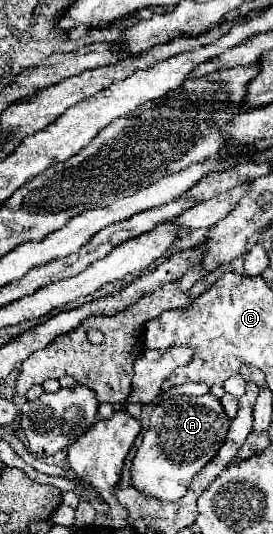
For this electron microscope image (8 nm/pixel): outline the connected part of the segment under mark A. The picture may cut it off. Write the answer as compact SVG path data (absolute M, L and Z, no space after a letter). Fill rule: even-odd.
M174 396L162 400L150 414L150 428L132 460L132 488L140 494L162 500L178 502L192 478L216 456L224 444L230 420L218 398L204 396Z

